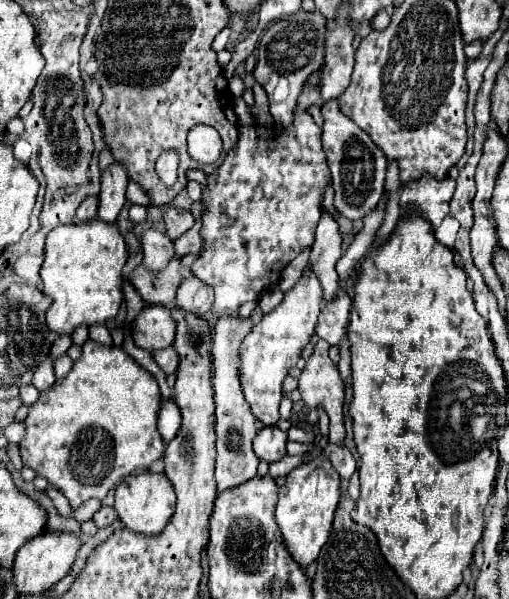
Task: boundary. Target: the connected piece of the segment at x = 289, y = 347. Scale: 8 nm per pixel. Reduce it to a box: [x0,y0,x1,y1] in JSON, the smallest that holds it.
[239,269,323,425]

